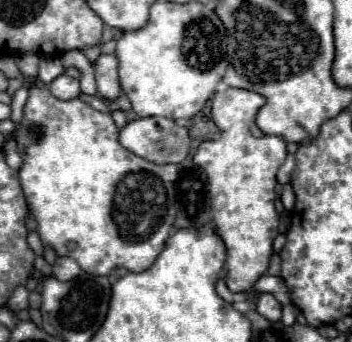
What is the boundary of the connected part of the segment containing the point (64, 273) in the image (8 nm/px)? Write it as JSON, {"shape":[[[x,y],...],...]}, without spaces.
{"shape":[[[58,257],[52,269],[54,269],[54,277],[60,281],[72,281],[74,277],[80,275],[80,265],[68,257]]]}

